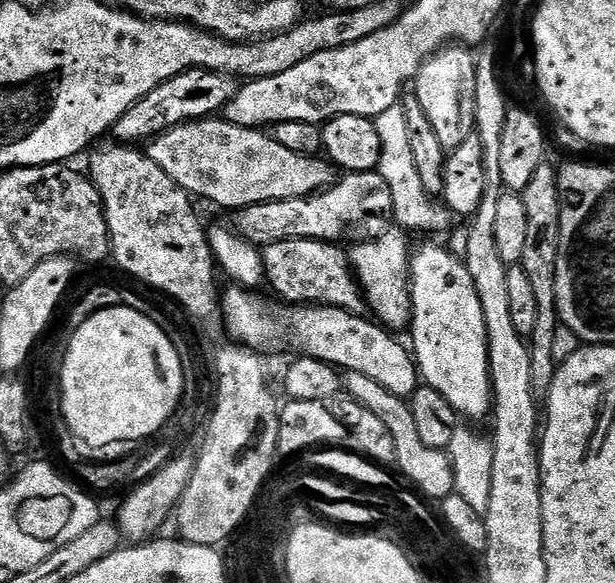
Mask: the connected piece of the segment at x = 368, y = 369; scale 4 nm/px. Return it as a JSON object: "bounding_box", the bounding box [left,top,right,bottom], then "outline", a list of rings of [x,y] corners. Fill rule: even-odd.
{"bounding_box":[222,283,422,398],"outline":[[[235,283],[222,293],[222,322],[231,340],[257,355],[264,353],[288,353],[313,357],[327,365],[335,365],[345,374],[361,373],[366,379],[374,379],[386,387],[390,395],[411,398],[422,378],[416,367],[416,359],[409,346],[399,341],[395,332],[359,313],[335,309],[329,305],[293,305],[266,298],[260,291]]]}

